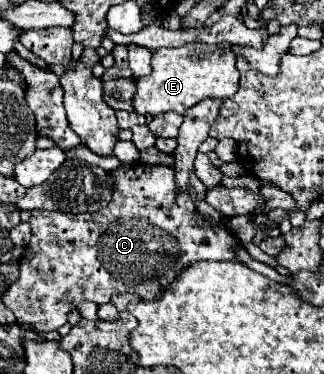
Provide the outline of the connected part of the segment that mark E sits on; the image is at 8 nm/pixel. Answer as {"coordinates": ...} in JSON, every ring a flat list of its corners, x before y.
{"coordinates":[[188,43,184,47,164,47,154,51,152,75,136,79,134,109,144,115,160,115,176,111,184,115,186,109,194,107,204,99,230,99,238,93,240,71,236,69,236,55,230,43]]}

